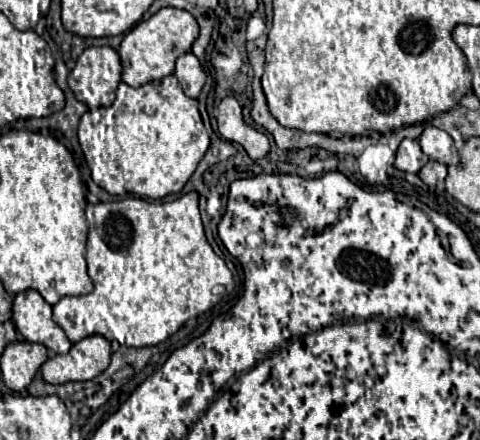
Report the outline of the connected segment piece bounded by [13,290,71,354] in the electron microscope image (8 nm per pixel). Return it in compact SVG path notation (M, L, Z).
M25 290L15 296L13 324L27 342L43 344L55 354L67 354L71 348L69 338L51 318L51 306L37 290Z

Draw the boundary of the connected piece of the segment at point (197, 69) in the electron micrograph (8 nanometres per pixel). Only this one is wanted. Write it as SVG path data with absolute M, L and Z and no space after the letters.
M187 52L183 56L177 58L177 66L175 66L175 78L179 80L183 92L189 96L189 98L197 98L203 84L205 84L205 72L197 60L197 56L193 52Z

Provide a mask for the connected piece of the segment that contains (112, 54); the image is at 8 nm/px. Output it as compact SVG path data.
M91 46L77 58L77 66L69 74L69 88L91 110L111 106L121 82L121 68L119 54L113 48Z

